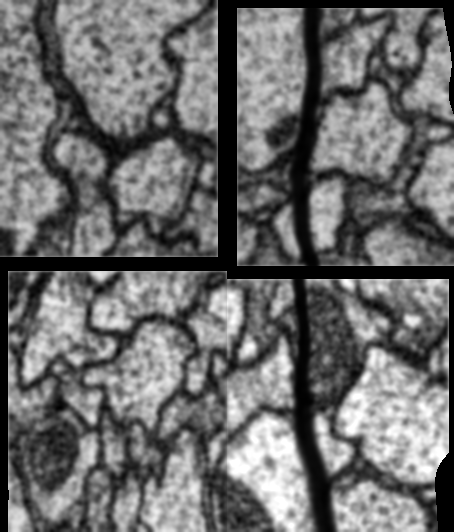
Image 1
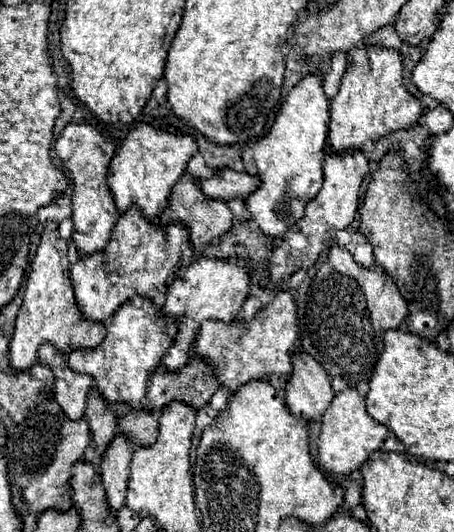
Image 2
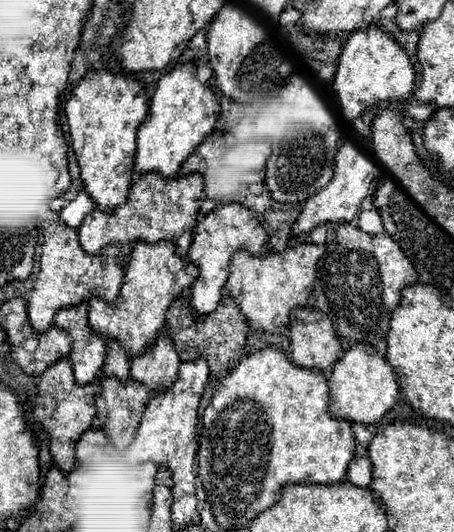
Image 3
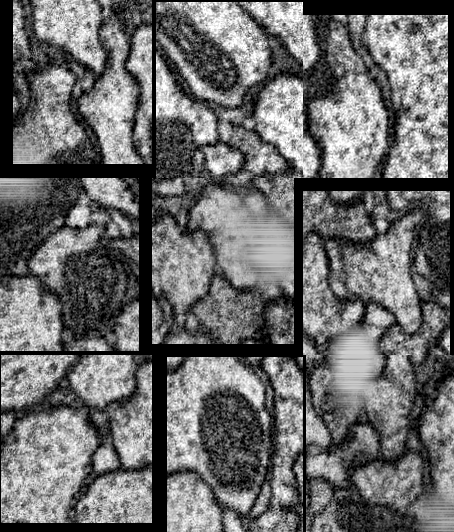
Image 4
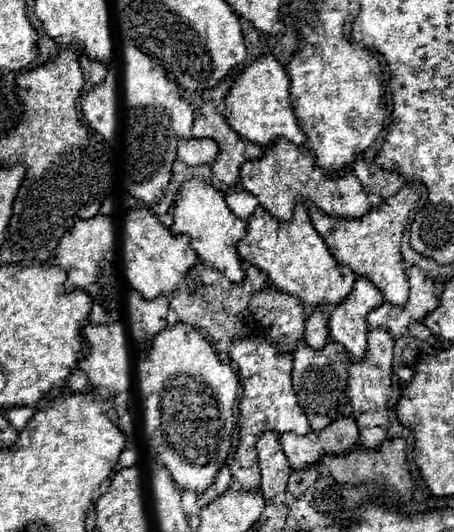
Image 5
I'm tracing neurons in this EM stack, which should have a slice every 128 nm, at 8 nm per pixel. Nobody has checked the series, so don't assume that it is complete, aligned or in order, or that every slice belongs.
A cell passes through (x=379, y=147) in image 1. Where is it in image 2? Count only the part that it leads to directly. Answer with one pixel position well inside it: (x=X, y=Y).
(x=372, y=101)

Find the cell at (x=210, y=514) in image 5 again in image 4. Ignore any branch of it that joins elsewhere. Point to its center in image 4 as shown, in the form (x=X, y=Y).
(x=275, y=531)

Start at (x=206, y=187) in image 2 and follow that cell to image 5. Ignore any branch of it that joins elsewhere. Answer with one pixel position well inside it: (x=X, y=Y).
(x=197, y=151)

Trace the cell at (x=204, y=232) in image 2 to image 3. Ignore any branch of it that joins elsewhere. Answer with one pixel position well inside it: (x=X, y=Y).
(x=209, y=157)

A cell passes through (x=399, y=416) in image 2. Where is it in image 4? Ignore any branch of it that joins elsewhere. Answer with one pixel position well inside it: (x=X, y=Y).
(x=4, y=343)

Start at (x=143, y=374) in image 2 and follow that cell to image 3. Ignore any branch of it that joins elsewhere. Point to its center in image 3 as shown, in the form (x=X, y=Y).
(x=155, y=277)

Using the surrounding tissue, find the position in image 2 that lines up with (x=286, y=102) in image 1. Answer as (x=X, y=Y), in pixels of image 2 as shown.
(x=251, y=87)

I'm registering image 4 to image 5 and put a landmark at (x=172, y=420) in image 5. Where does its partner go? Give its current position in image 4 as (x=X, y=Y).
(x=209, y=419)

